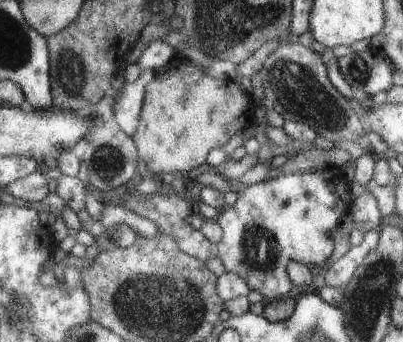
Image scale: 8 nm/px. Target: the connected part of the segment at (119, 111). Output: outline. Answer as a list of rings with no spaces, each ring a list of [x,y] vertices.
[[[157,71],[143,73],[133,83],[124,83],[123,87],[113,98],[115,120],[119,127],[129,136],[133,136],[138,129],[140,116],[143,110],[143,101],[146,99],[146,88],[157,77]]]

